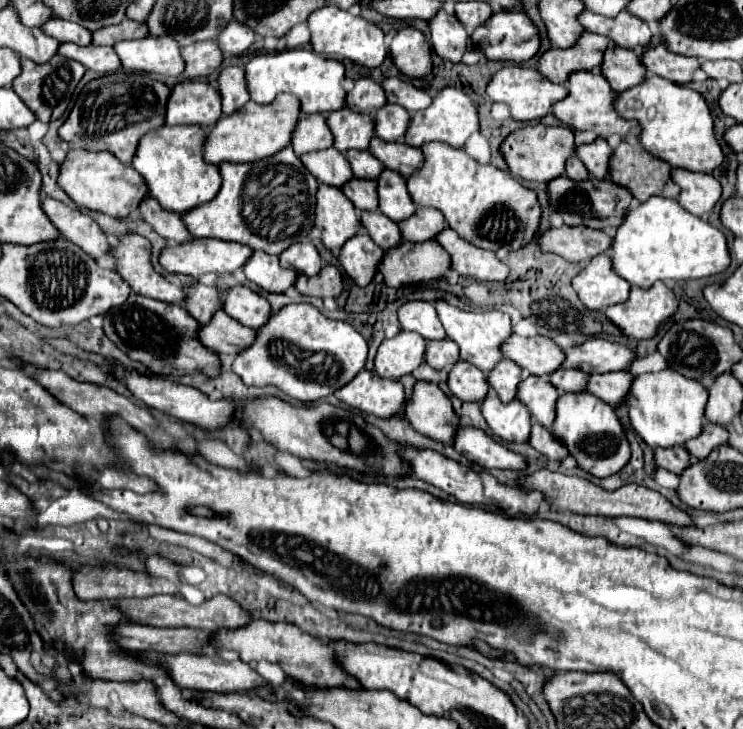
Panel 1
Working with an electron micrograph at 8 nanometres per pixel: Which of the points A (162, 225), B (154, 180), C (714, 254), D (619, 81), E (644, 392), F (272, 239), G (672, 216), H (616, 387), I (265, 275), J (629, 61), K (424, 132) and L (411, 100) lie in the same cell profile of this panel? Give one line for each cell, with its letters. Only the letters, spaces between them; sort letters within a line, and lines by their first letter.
A
B
C G
D J
E
F
H
I
K
L

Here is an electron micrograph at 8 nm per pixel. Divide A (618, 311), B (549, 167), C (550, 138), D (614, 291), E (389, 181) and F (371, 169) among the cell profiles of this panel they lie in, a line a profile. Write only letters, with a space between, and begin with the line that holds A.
A
B C
D
E
F

